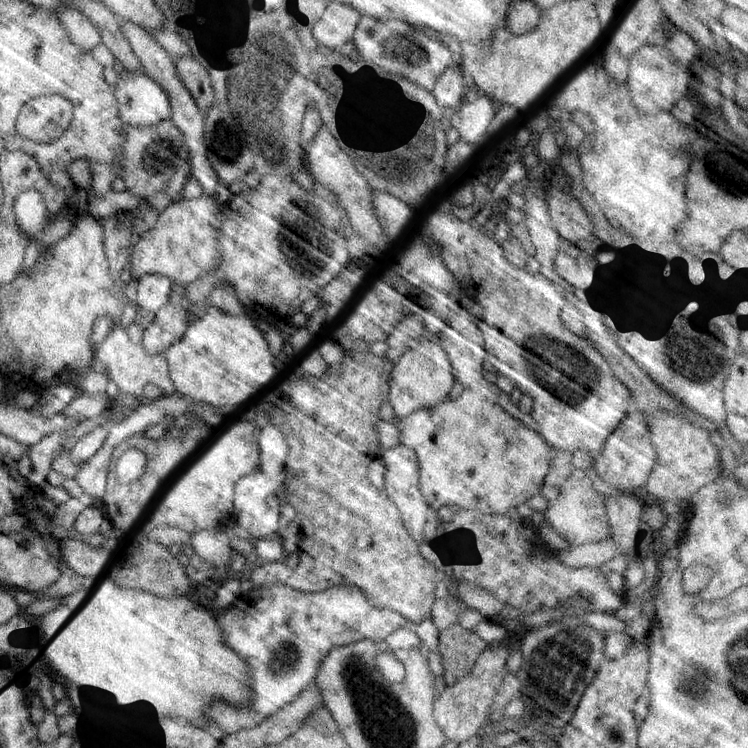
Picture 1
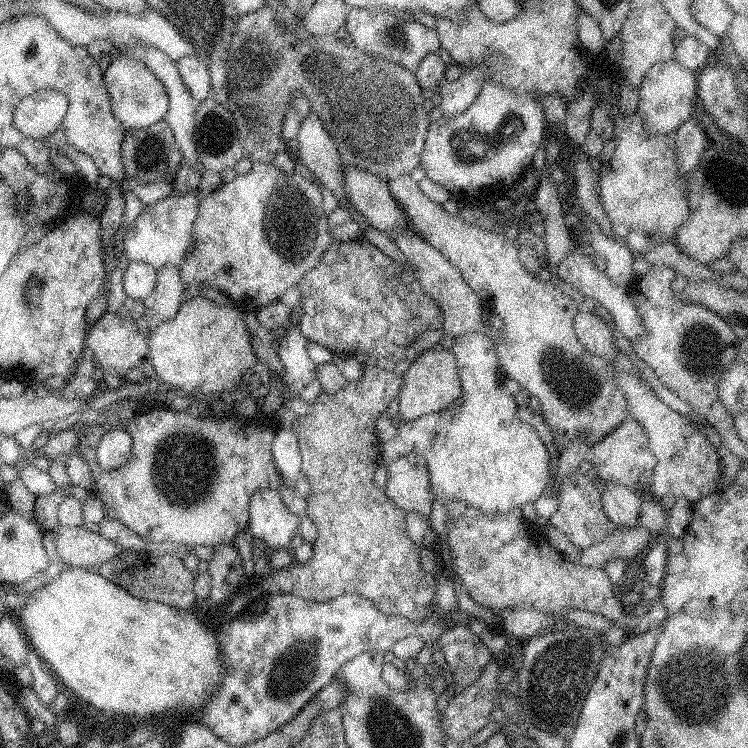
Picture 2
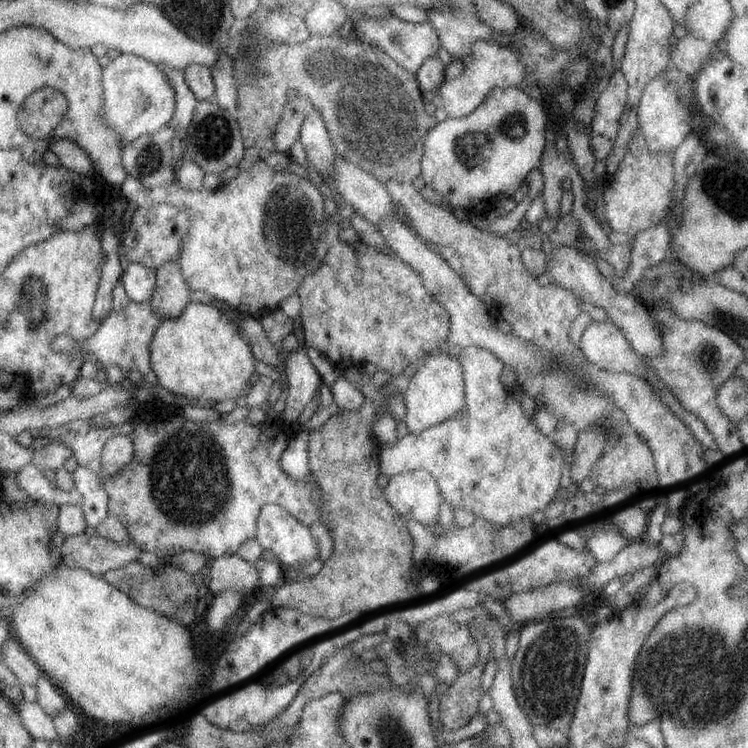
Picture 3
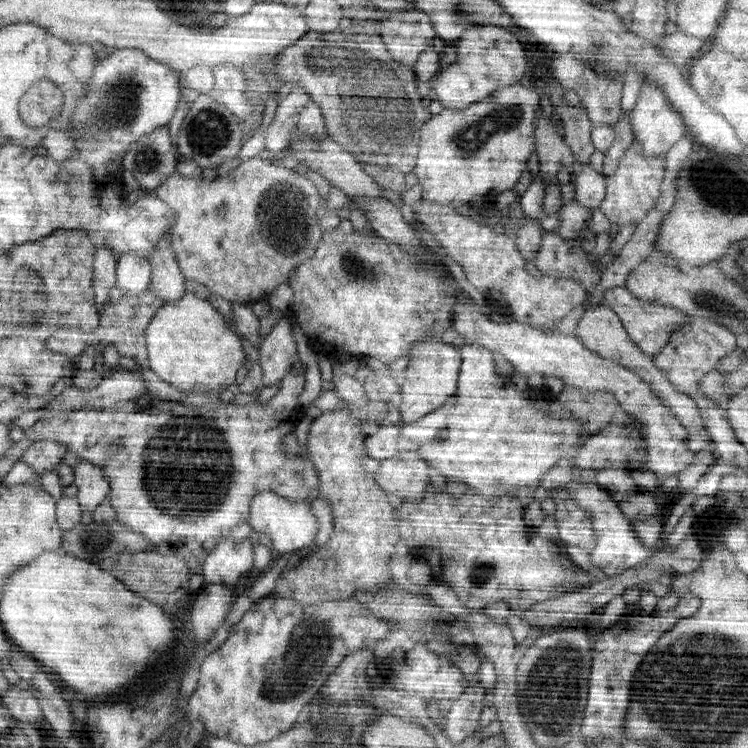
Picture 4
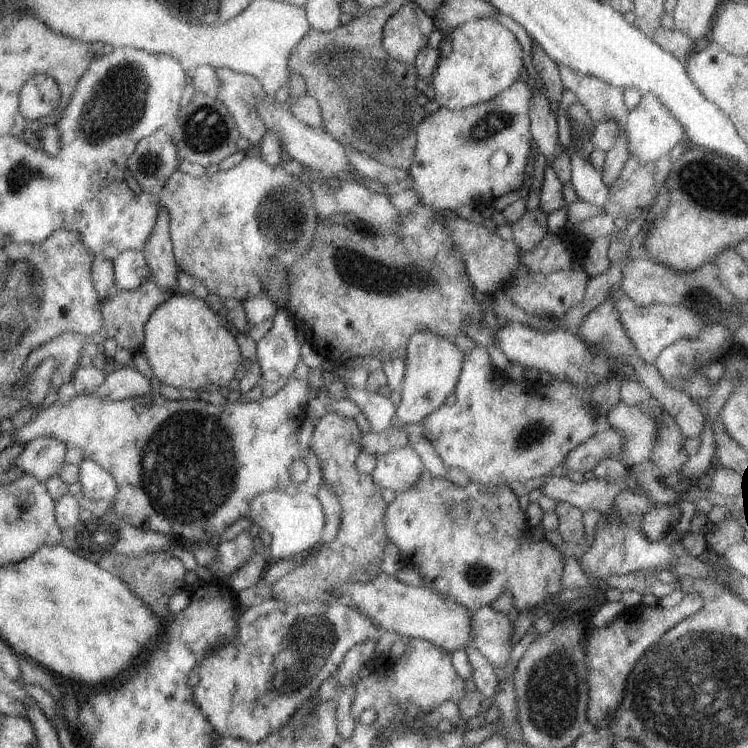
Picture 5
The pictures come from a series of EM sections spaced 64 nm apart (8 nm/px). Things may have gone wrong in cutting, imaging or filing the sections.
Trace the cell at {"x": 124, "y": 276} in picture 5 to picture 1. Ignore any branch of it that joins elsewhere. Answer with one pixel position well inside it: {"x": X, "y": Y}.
{"x": 152, "y": 292}

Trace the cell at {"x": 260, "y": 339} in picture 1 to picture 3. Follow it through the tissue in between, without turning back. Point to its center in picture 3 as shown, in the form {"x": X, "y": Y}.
{"x": 203, "y": 357}

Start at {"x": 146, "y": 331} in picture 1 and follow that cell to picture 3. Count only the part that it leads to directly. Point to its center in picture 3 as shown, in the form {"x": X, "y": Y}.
{"x": 171, "y": 294}

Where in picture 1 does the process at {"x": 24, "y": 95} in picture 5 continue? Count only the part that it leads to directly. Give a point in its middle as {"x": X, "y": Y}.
{"x": 42, "y": 119}

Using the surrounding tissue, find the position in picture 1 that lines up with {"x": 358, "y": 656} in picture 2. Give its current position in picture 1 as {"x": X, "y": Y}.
{"x": 349, "y": 648}

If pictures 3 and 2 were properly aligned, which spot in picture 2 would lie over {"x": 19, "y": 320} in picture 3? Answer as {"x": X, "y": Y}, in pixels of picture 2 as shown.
{"x": 17, "y": 316}

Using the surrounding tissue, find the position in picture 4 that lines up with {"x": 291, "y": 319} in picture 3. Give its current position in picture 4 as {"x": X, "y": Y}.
{"x": 287, "y": 311}

